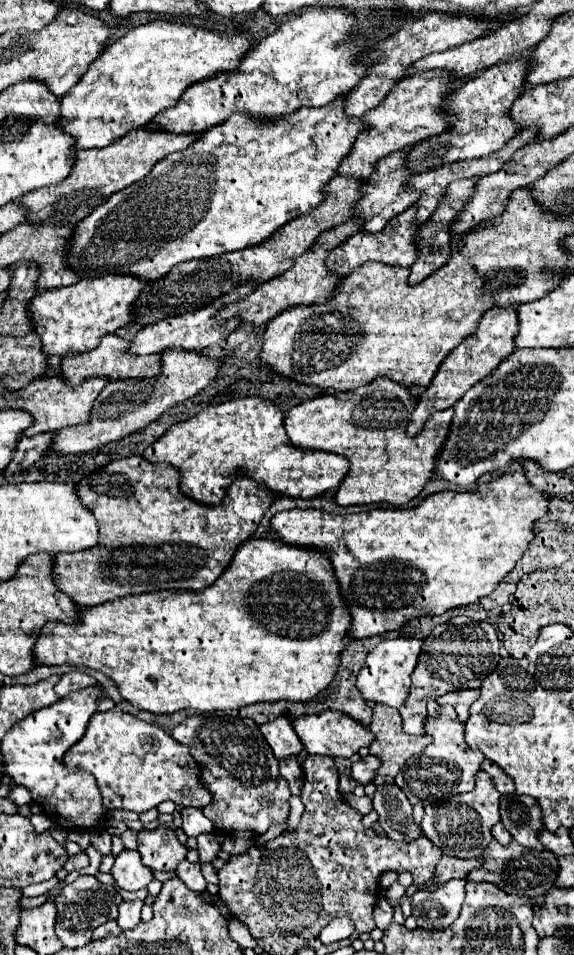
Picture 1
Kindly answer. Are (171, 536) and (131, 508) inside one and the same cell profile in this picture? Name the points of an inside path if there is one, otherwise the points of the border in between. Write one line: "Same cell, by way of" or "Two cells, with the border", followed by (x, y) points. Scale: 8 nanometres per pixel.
Same cell, by way of (163, 536), (138, 525)

